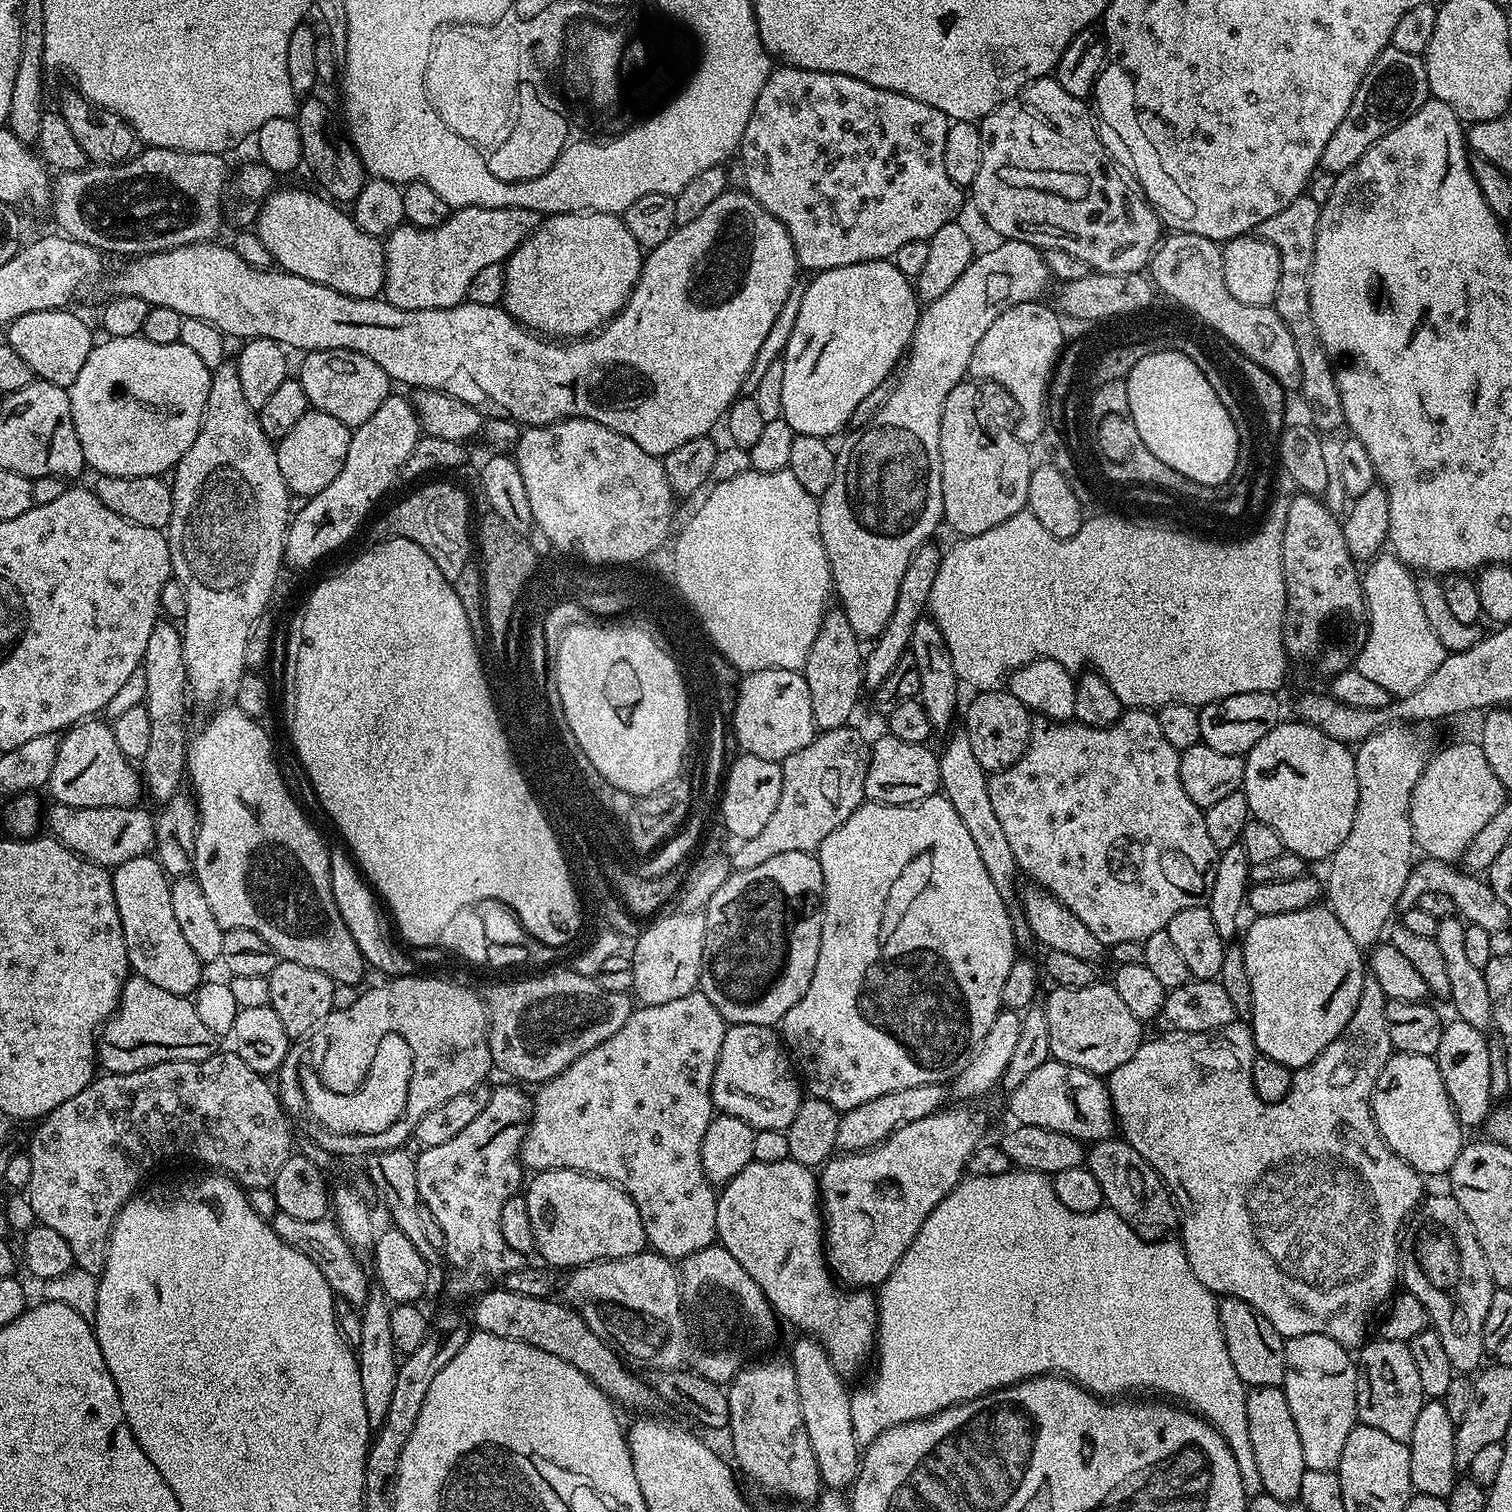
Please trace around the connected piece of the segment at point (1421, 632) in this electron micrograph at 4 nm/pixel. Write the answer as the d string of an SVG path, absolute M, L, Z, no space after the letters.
M1381 554L1365 568L1368 569L1363 569L1362 583L1364 607L1368 610L1368 637L1360 647L1354 667L1393 698L1414 694L1442 666L1444 647L1438 642L1438 634L1430 630L1430 622L1426 622L1413 569L1407 568L1395 554Z

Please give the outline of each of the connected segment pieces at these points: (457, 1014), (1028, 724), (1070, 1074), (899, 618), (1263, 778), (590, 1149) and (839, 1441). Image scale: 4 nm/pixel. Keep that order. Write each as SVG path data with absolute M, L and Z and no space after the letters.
M420 974L398 976L380 984L377 988L368 988L357 995L352 1006L352 1017L362 1022L371 1022L372 1029L388 1034L388 1028L395 1032L404 1032L416 1048L416 1081L412 1083L412 1097L408 1100L408 1113L402 1123L395 1127L389 1136L367 1139L359 1142L357 1148L363 1154L381 1152L384 1148L399 1148L404 1139L415 1133L418 1122L434 1106L455 1098L457 1094L466 1094L489 1078L488 1071L493 1071L492 1055L488 1049L488 1006L484 1003L481 993L471 992L460 984L451 984L448 980L439 980L436 976L420 976Z
M997 690L994 692L976 692L973 700L969 702L968 709L963 709L962 720L964 724L962 730L970 738L970 747L974 749L974 758L978 758L978 766L982 766L984 771L991 774L993 772L1003 772L1028 748L1028 736L1032 733L1033 721L1030 717L1030 711L1008 690Z
M1049 1058L1045 1064L1038 1066L1038 1070L1033 1070L1017 1088L1011 1089L1007 1096L1008 1112L1016 1124L1058 1130L1081 1142L1109 1139L1117 1127L1112 1100L1108 1097L1107 1083L1093 1072L1063 1064L1055 1058Z
M925 542L910 558L910 566L906 566L906 574L902 574L902 582L898 585L898 599L894 601L894 614L890 614L890 622L886 622L886 630L878 634L872 641L872 649L867 649L862 660L864 669L863 687L875 690L882 686L884 679L898 666L898 658L909 651L914 622L918 622L926 612L930 590L934 587L934 578L938 575L938 566L942 555L941 549L935 548L935 543Z
M1303 722L1295 723L1276 724L1266 738L1262 738L1247 752L1244 756L1242 790L1252 816L1278 830L1278 838L1282 838L1287 851L1301 856L1305 862L1324 862L1334 855L1342 842L1346 842L1346 834L1350 834L1350 826L1354 826L1354 814L1358 810L1356 757L1349 745L1330 738L1330 734L1322 734L1320 728Z
M699 990L686 994L686 998L678 998L674 1002L666 1002L662 1006L637 1007L630 1014L626 1026L618 1030L606 1042L594 1046L582 1058L578 1058L562 1074L544 1081L534 1092L534 1115L530 1120L530 1127L525 1136L520 1155L521 1165L528 1170L543 1170L546 1168L569 1168L575 1172L587 1172L590 1176L597 1176L618 1185L624 1193L638 1206L638 1214L644 1223L644 1238L650 1245L651 1251L659 1256L665 1256L673 1262L683 1262L690 1254L694 1254L703 1248L711 1248L717 1243L716 1234L716 1197L717 1189L708 1181L702 1170L702 1138L706 1138L706 1130L710 1126L714 1115L712 1103L712 1083L714 1082L714 1070L722 1050L722 1042L726 1031L726 1021L722 1014L718 1014L714 1002L706 998L706 994Z
M800 1338L792 1344L790 1363L798 1386L798 1406L802 1406L802 1422L806 1422L806 1434L810 1434L810 1446L814 1449L814 1459L818 1462L820 1483L825 1489L848 1490L856 1483L860 1472L862 1446L854 1438L854 1418L850 1418L852 1392L847 1388L845 1377L834 1370L826 1350L815 1338Z

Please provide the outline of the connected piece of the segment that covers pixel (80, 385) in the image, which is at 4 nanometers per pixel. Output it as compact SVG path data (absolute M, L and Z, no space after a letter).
M131 336L130 338L104 338L101 339L90 350L86 358L86 363L82 365L82 370L78 370L78 378L74 378L71 388L68 389L70 398L70 414L74 418L74 430L78 434L78 442L82 442L82 454L85 465L89 469L93 468L93 473L101 476L159 476L171 473L176 467L176 463L194 446L194 438L198 438L200 424L204 421L204 411L206 410L206 398L210 394L210 382L212 381L212 369L190 350L190 346L185 344L167 344L158 346L158 342L150 342L145 336Z

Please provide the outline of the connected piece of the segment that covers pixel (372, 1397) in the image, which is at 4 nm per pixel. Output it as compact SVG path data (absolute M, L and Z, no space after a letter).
M379 1286L368 1291L367 1302L361 1309L362 1331L361 1341L356 1346L359 1373L361 1375L362 1396L366 1407L366 1418L369 1429L375 1430L382 1426L386 1413L390 1410L391 1395L394 1394L394 1384L397 1382L398 1353L394 1346L390 1329L390 1302Z

